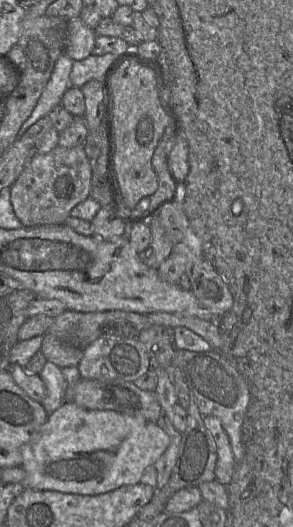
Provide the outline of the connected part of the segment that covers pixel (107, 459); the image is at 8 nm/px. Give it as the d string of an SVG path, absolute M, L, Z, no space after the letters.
M65 401L48 415L34 438L22 447L22 465L25 477L22 489L59 491L67 494L99 495L121 486L140 482L147 467L155 463L170 444L168 434L156 422L129 416L114 410L85 409Z

